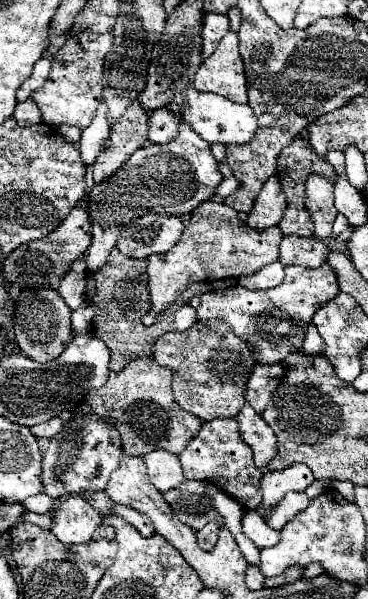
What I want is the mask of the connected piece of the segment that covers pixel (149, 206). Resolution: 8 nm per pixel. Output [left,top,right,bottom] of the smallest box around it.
[87,124,223,272]

